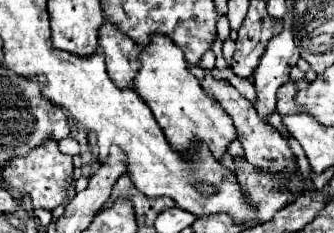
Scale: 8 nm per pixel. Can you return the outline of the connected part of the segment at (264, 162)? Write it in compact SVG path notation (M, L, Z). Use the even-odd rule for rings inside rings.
M210 74L202 80L202 88L208 92L210 98L214 98L214 102L232 118L234 126L236 126L236 134L238 134L238 140L244 148L244 158L254 166L254 168L260 168L260 170L272 170L272 172L290 172L294 170L294 154L290 150L290 146L286 144L286 140L280 136L278 130L274 130L270 124L266 124L254 110L254 106L236 90L232 88L228 82L222 82L222 80L214 80L210 78Z

